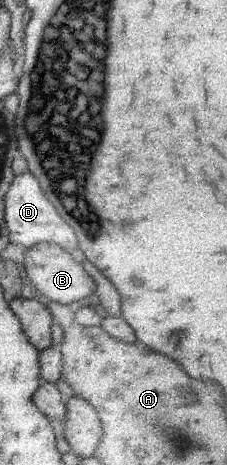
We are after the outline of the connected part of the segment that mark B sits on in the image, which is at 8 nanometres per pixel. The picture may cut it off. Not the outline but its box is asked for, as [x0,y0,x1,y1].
[23,242,96,306]

